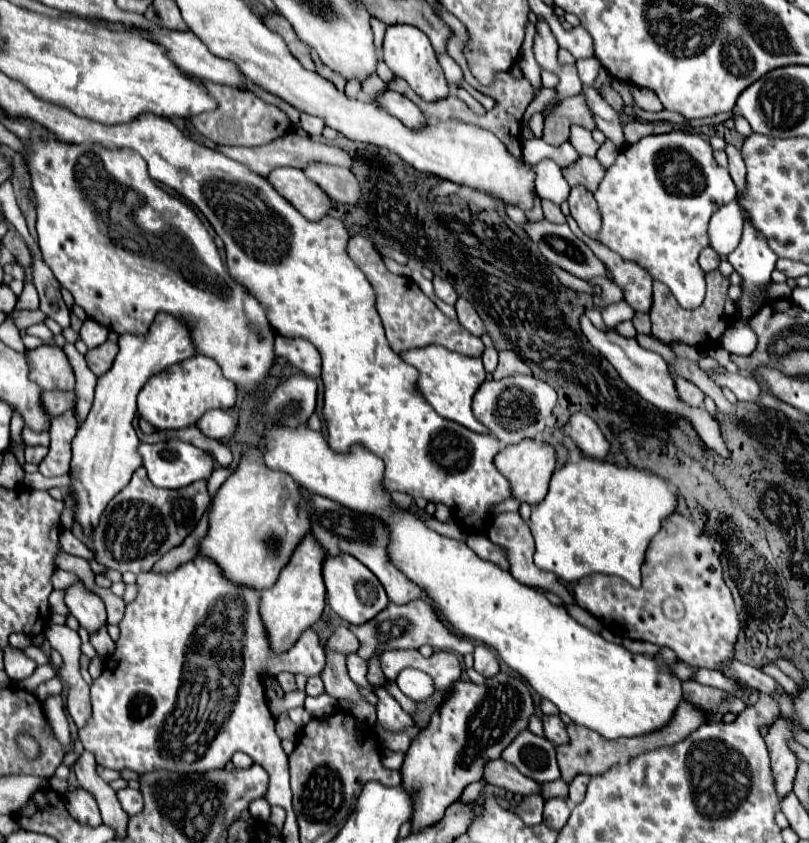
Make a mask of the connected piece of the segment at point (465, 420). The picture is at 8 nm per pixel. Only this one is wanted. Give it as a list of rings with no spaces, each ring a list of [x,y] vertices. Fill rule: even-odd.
[[[428,345],[428,347],[420,347],[420,349],[410,349],[410,351],[400,353],[400,357],[402,357],[402,361],[406,361],[418,369],[418,383],[416,383],[418,391],[422,393],[422,397],[432,405],[432,409],[438,415],[442,415],[450,421],[456,421],[476,433],[488,433],[488,429],[474,419],[472,407],[470,407],[474,391],[478,391],[478,387],[486,379],[482,359],[452,353],[452,351],[444,349],[442,345]]]

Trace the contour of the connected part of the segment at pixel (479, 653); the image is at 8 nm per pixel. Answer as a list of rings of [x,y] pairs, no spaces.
[[[478,645],[474,649],[474,667],[480,667],[480,673],[484,677],[492,677],[500,671],[500,663],[498,663],[494,651],[490,651],[486,645]]]

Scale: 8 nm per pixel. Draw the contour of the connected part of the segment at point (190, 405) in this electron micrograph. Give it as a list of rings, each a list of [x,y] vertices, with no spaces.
[[[194,355],[182,363],[152,375],[138,395],[138,413],[158,431],[182,429],[194,425],[208,409],[224,409],[236,405],[236,383],[222,375],[218,363],[204,355]]]

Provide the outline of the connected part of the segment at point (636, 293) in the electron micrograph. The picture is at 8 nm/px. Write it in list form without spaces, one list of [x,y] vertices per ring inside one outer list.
[[[571,215],[566,216],[566,222],[579,239],[586,243],[600,259],[604,259],[604,263],[608,265],[608,269],[614,275],[616,285],[624,291],[624,301],[634,311],[648,313],[652,307],[652,277],[650,277],[650,273],[644,267],[638,267],[636,263],[622,259],[618,253],[610,251],[608,247],[598,245],[596,241],[588,239],[588,236],[580,231]]]

